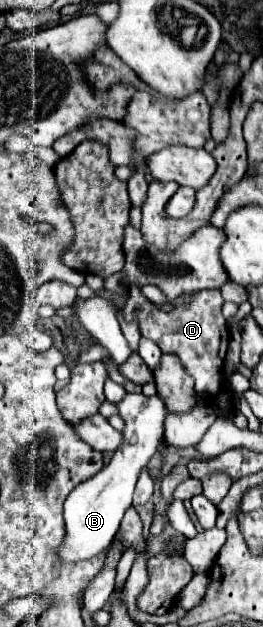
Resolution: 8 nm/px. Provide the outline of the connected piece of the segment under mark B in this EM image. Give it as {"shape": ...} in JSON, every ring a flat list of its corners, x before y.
{"shape":[[127,394,117,408,119,416,125,420,121,448,107,466,103,466,93,478,81,482,65,500,65,538,59,552,61,564,83,562,109,548,125,510,131,506,137,476,157,452,159,440,165,432,163,420,167,416,167,408,159,396,149,398,145,394]]}

